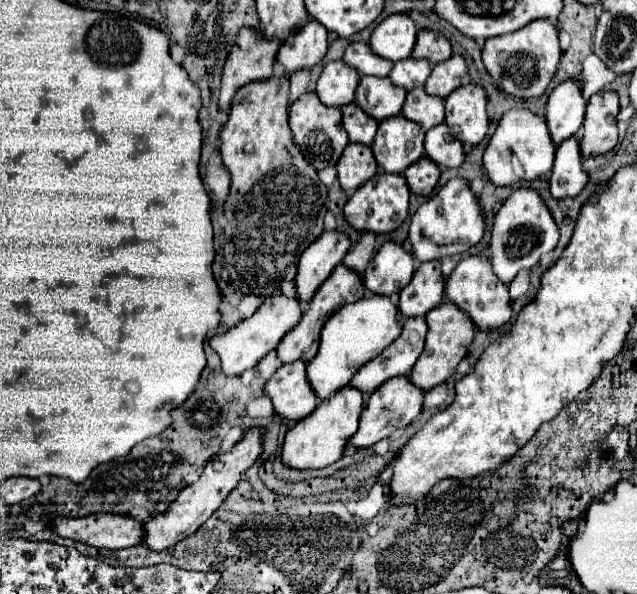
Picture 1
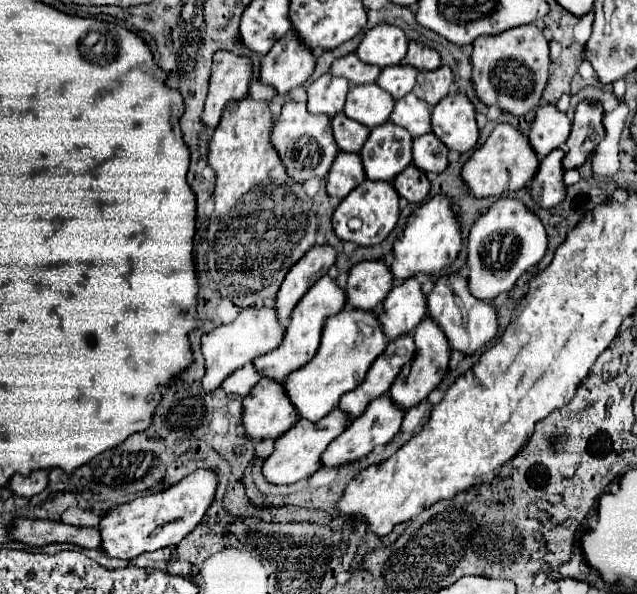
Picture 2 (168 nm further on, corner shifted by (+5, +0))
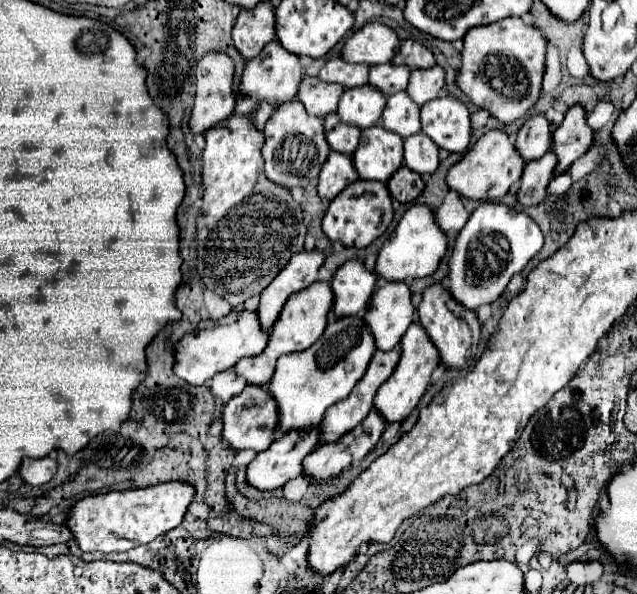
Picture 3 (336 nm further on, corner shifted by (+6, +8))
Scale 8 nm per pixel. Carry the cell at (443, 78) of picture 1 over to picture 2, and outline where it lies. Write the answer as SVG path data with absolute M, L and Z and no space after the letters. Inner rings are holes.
M440 65L434 71L422 71L422 73L418 73L418 81L414 85L414 93L420 99L424 99L428 105L434 107L450 91L452 81L454 81L452 69L448 65Z

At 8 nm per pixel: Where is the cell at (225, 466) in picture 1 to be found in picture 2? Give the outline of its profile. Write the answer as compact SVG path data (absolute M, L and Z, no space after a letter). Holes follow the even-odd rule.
M198 469L166 491L148 497L136 497L126 505L112 507L100 521L102 551L108 557L134 559L142 553L180 543L202 521L204 513L214 501L216 489L218 473L214 469Z

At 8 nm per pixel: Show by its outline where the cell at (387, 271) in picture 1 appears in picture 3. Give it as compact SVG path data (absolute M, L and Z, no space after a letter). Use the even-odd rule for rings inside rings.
M351 259L337 269L331 279L333 291L333 315L337 319L351 317L363 313L367 307L373 287L375 287L375 273L367 271L361 261Z

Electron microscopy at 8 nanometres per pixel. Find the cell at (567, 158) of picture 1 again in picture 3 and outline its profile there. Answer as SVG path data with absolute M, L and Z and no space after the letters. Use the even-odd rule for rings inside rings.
M549 151L541 159L529 161L523 167L521 187L517 191L517 199L521 205L537 205L545 199L547 185L553 179L555 165L557 165L557 157L553 155L553 151Z

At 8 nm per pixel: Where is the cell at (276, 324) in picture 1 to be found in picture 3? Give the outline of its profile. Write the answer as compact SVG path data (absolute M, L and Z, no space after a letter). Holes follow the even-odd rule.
M231 311L227 317L213 323L209 323L209 319L199 321L195 333L187 333L179 339L175 347L173 373L191 385L203 385L205 379L211 379L215 373L227 371L239 359L259 355L265 349L267 339L269 335L261 331L261 325L257 325L257 313L253 311Z

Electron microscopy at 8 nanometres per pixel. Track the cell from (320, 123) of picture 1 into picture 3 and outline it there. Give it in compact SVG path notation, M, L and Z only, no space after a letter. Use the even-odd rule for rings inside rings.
M299 99L283 103L275 109L271 119L265 125L265 143L261 147L265 159L265 173L269 179L285 189L303 187L307 189L319 177L319 171L329 155L329 145L325 143L325 131L321 131L321 119L309 115L305 107L301 107Z

